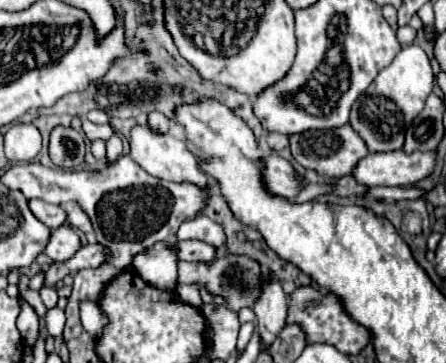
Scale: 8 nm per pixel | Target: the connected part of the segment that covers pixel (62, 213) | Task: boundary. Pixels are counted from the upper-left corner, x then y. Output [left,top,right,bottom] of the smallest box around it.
[30,200,66,228]

